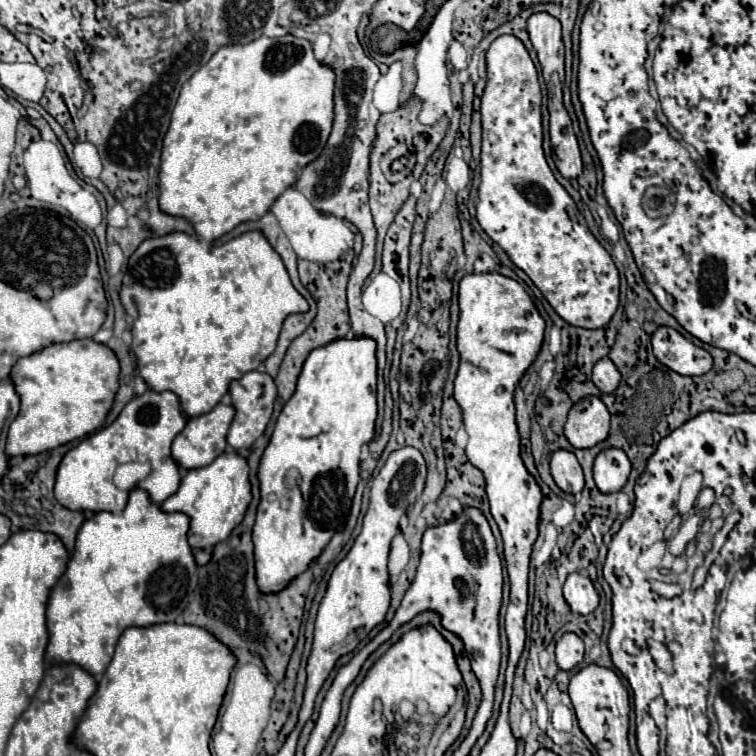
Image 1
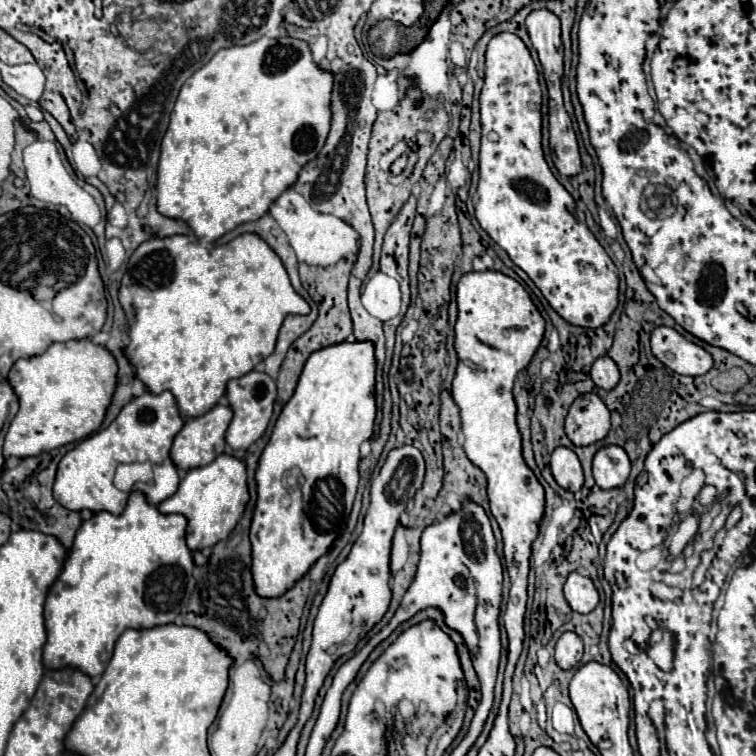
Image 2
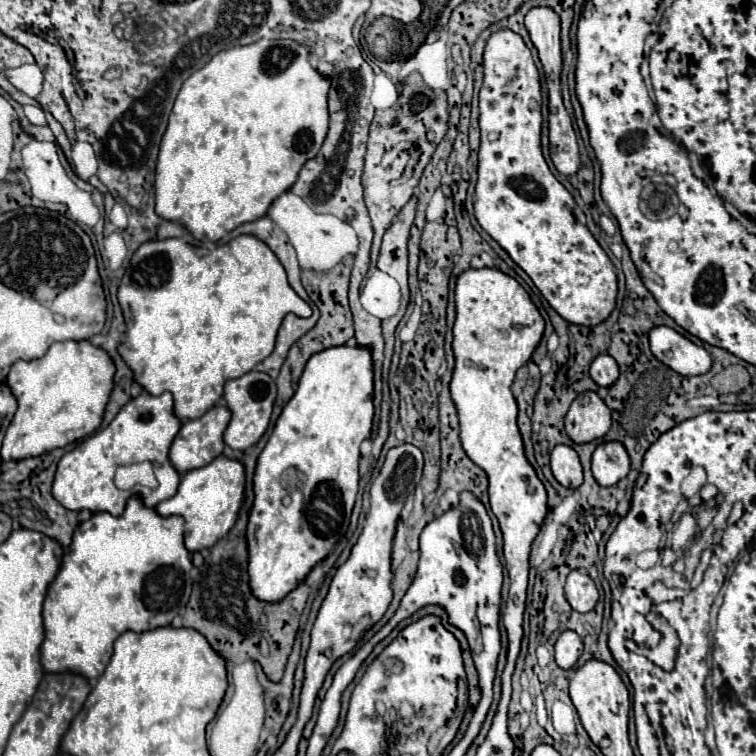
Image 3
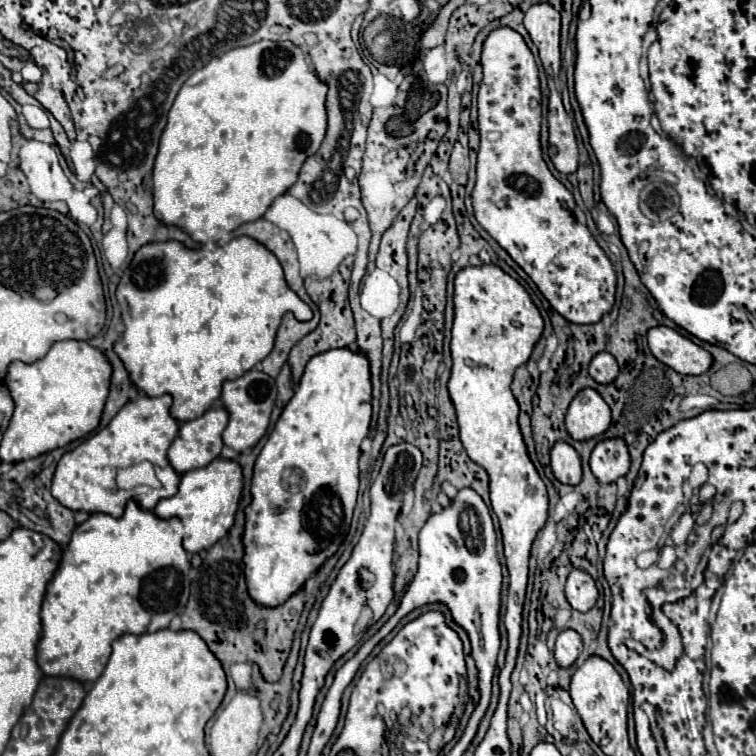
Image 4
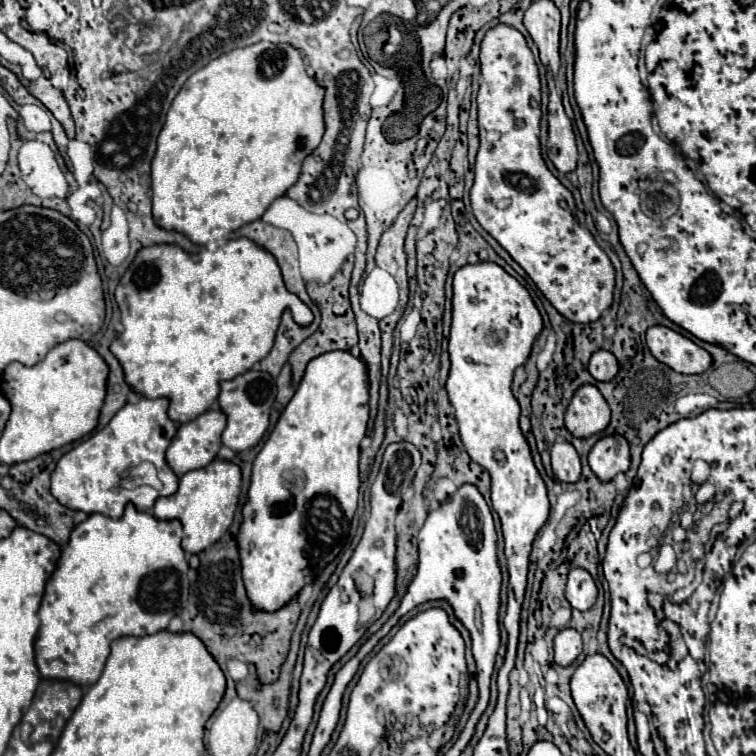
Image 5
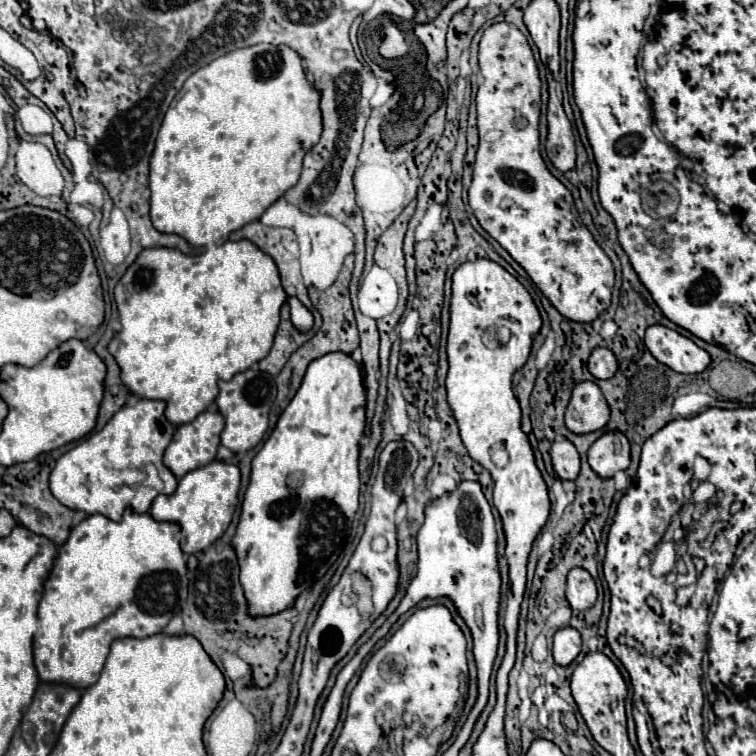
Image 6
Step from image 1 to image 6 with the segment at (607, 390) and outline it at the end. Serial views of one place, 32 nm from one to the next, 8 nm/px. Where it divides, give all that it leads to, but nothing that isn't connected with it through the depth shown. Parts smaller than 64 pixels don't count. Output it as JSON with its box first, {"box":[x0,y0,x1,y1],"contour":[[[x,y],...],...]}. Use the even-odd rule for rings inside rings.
{"box":[588,348,618,380],"contour":[[[596,348],[588,360],[588,370],[594,378],[598,380],[608,380],[616,374],[618,370],[618,362],[616,356],[612,354],[612,350],[608,348]]]}

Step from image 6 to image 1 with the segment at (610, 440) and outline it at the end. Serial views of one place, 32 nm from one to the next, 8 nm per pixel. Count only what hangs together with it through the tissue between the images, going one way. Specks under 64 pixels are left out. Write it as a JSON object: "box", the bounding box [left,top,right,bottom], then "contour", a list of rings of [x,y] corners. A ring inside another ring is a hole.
{"box":[594,448,630,494],"contour":[[[618,448],[602,450],[594,462],[594,480],[602,494],[620,492],[630,476],[630,460]]]}

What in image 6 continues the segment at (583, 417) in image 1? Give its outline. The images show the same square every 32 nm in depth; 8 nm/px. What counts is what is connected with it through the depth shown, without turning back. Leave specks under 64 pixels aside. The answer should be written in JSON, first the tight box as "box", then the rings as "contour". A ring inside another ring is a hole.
{"box":[566,382,610,434],"contour":[[[582,382],[574,388],[566,408],[566,428],[574,434],[602,430],[610,420],[610,408],[594,382]]]}

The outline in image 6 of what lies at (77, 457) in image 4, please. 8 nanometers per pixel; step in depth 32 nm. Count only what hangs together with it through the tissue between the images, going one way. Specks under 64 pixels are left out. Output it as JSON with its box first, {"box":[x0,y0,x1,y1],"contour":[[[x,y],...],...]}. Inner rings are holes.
{"box":[50,398,178,520],"contour":[[[146,398],[134,406],[120,408],[100,432],[94,432],[56,462],[54,472],[50,474],[50,492],[54,498],[66,508],[82,510],[86,514],[104,514],[110,520],[120,520],[128,506],[132,506],[134,512],[148,512],[160,492],[154,488],[130,488],[138,480],[138,468],[146,462],[152,462],[158,468],[164,482],[164,494],[172,494],[178,480],[162,458],[176,428],[168,422],[164,412],[164,400]]]}

